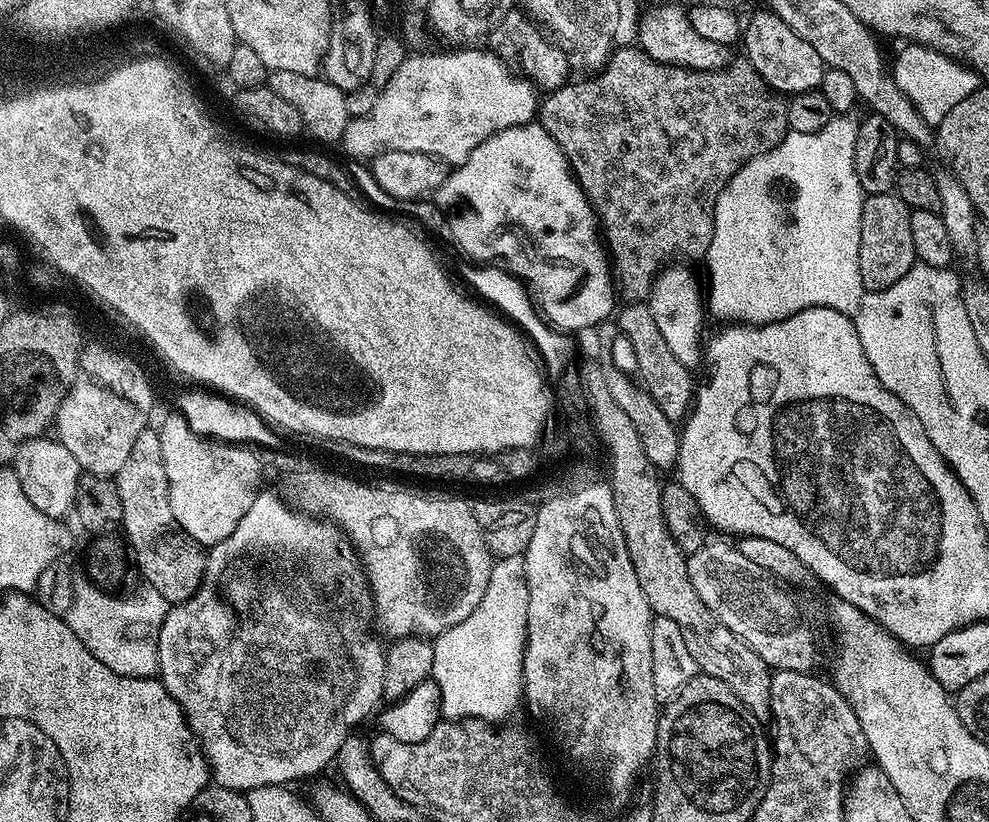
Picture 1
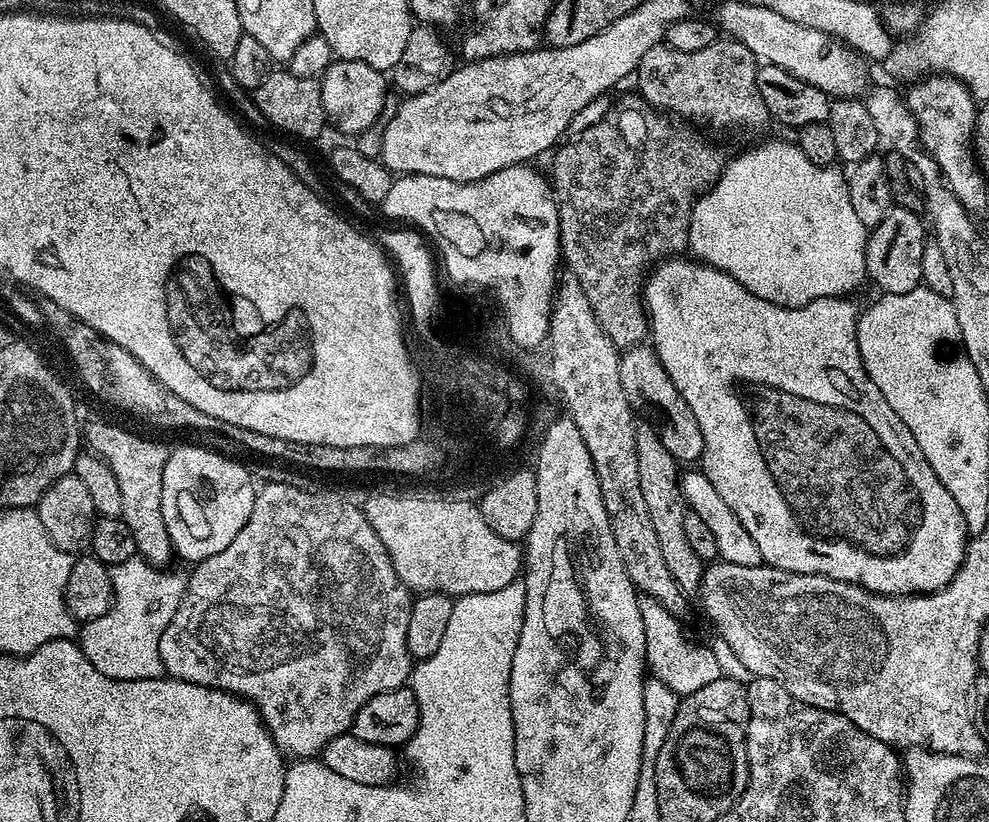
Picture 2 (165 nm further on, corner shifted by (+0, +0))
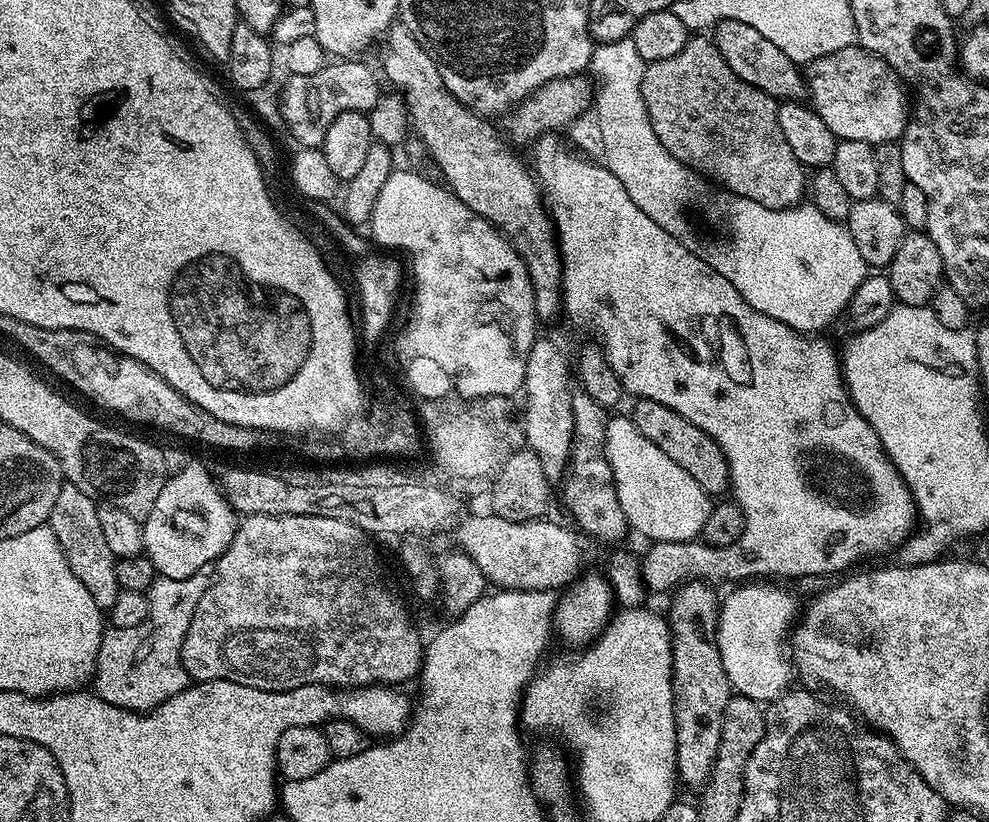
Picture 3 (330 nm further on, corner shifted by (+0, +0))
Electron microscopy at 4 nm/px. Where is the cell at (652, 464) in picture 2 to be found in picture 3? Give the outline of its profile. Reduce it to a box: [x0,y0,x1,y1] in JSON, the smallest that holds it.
[666,580,734,789]

